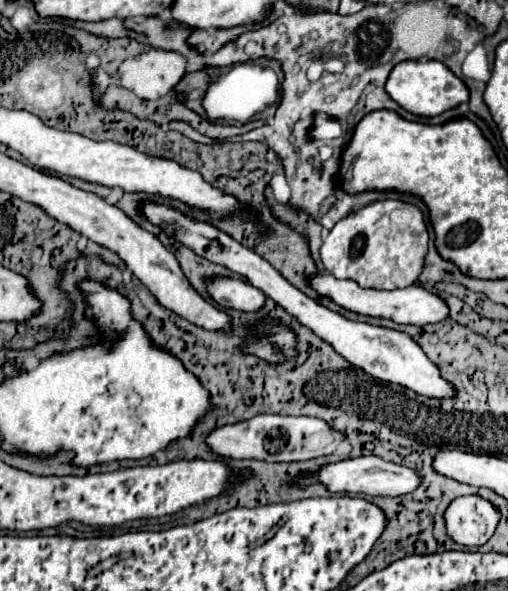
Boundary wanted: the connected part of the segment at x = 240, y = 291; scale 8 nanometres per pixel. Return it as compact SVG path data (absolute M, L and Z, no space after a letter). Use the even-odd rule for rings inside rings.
M210 277L206 279L208 295L224 309L258 311L266 299L260 289L232 277Z

